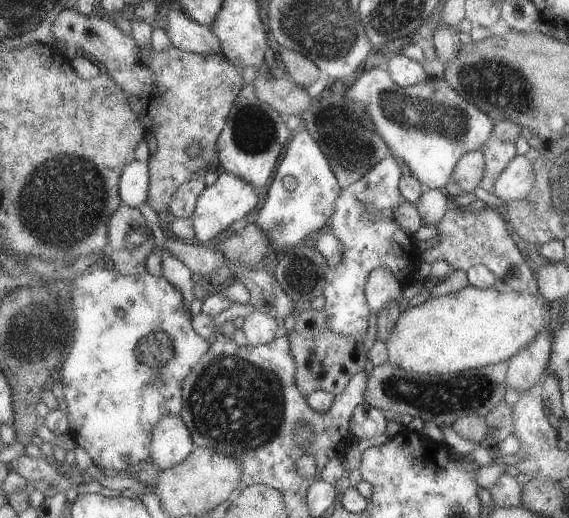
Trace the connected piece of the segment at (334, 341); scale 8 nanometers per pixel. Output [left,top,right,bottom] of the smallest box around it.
[287,309,368,396]

